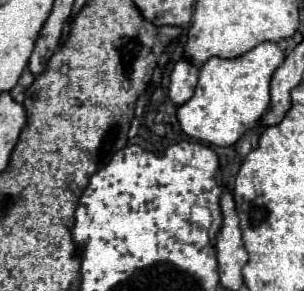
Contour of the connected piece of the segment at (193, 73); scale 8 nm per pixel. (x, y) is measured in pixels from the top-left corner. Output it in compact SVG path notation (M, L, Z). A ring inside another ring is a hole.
M179 60L175 64L171 78L169 78L169 98L175 106L191 100L191 96L195 92L197 76L199 76L199 70L193 64L189 64L187 60Z

